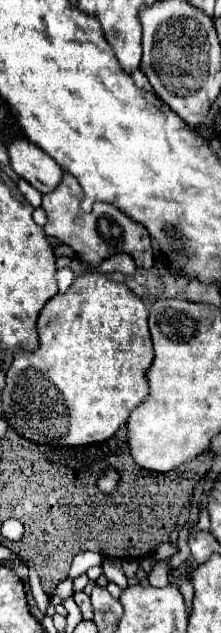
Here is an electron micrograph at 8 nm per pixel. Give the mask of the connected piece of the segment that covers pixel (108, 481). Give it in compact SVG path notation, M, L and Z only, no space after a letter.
M106 471L104 475L100 475L100 481L98 481L98 487L100 487L100 491L112 491L112 489L116 489L116 485L118 485L118 475L116 475L116 471Z

